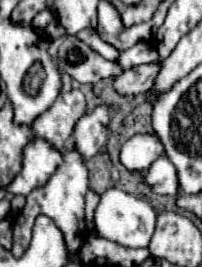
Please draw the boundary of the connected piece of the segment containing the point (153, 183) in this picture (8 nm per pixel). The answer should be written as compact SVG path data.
M157 158L147 174L143 174L143 182L159 196L175 196L179 194L179 184L177 184L177 172L175 166L165 158Z

